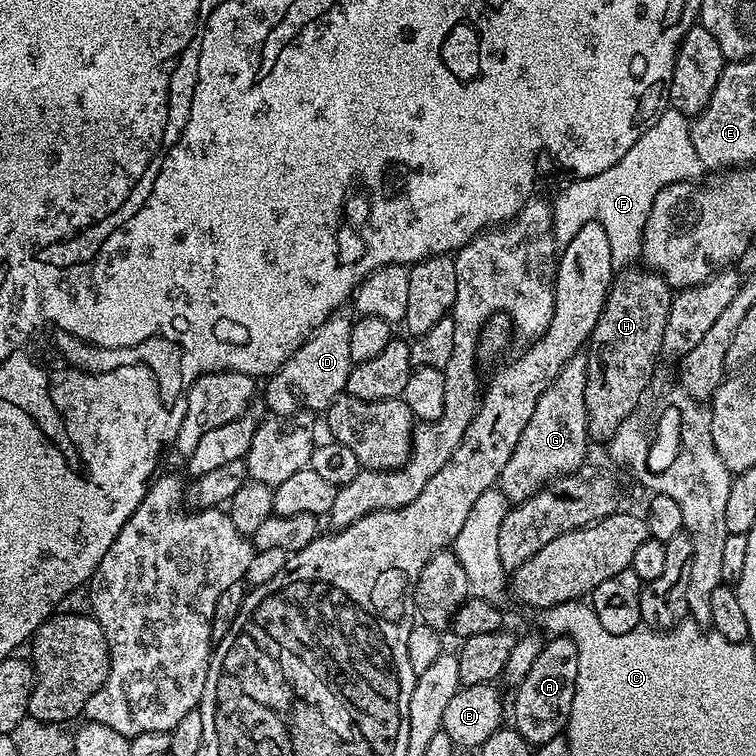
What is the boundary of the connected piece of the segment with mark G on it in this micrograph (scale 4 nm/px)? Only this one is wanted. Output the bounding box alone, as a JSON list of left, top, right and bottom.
[498,354,588,502]

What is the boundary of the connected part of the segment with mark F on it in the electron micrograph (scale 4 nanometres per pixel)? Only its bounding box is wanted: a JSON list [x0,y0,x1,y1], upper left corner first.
[551,106,702,266]

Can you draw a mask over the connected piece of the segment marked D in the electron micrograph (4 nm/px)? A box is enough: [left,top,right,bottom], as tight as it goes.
[262,306,354,417]

